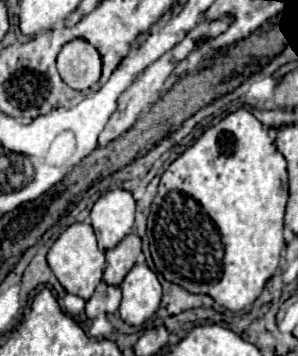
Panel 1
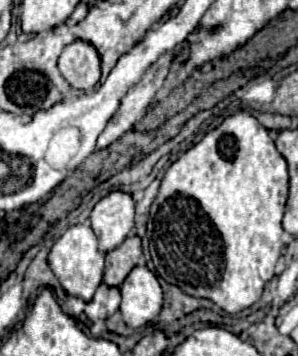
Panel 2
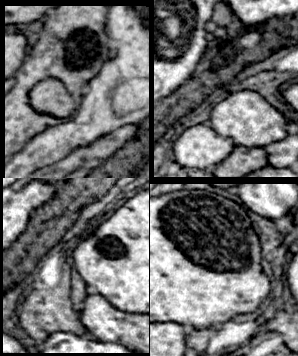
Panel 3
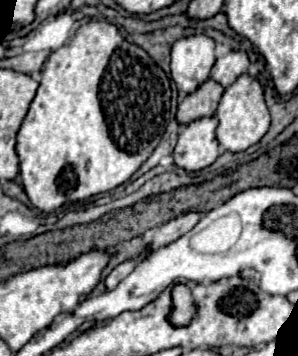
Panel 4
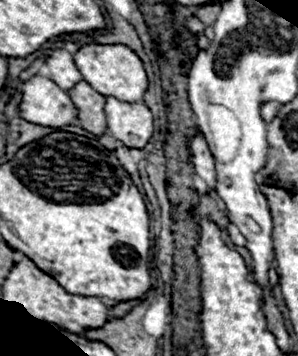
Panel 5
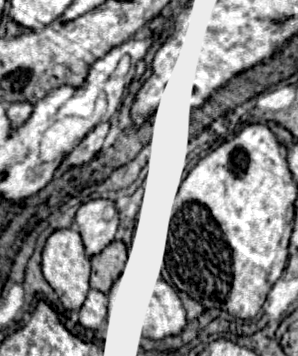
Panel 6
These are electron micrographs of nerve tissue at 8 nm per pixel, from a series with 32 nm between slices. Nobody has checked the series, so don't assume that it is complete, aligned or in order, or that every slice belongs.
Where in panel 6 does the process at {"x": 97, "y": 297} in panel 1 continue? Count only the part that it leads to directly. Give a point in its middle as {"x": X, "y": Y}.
{"x": 96, "y": 308}

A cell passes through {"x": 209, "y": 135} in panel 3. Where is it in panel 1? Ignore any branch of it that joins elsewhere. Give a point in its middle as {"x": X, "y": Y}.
{"x": 113, "y": 215}

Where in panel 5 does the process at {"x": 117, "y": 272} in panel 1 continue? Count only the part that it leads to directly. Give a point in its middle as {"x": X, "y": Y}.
{"x": 89, "y": 103}

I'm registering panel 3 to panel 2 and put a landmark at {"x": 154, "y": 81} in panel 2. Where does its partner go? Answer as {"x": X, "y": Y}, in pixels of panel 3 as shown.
{"x": 56, "y": 173}

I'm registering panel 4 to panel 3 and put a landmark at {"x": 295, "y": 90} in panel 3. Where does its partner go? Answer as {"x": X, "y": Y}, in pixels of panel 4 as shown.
{"x": 289, "y": 87}

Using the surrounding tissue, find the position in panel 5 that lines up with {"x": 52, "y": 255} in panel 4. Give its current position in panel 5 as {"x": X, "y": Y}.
{"x": 195, "y": 293}

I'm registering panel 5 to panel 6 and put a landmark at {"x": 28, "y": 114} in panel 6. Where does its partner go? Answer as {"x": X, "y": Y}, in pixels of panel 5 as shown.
{"x": 262, "y": 119}

